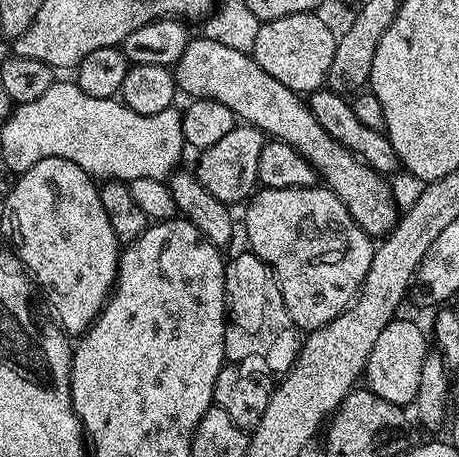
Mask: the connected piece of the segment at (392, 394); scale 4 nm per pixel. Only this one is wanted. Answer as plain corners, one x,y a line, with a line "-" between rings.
398,317
393,319
383,329
382,335
375,341
371,349
371,357
367,357
367,365
363,376
368,390
373,391
383,401
391,401
395,405
405,407
412,404
419,393
419,377
423,377
423,361
431,350
430,344
425,344
425,335
417,323

